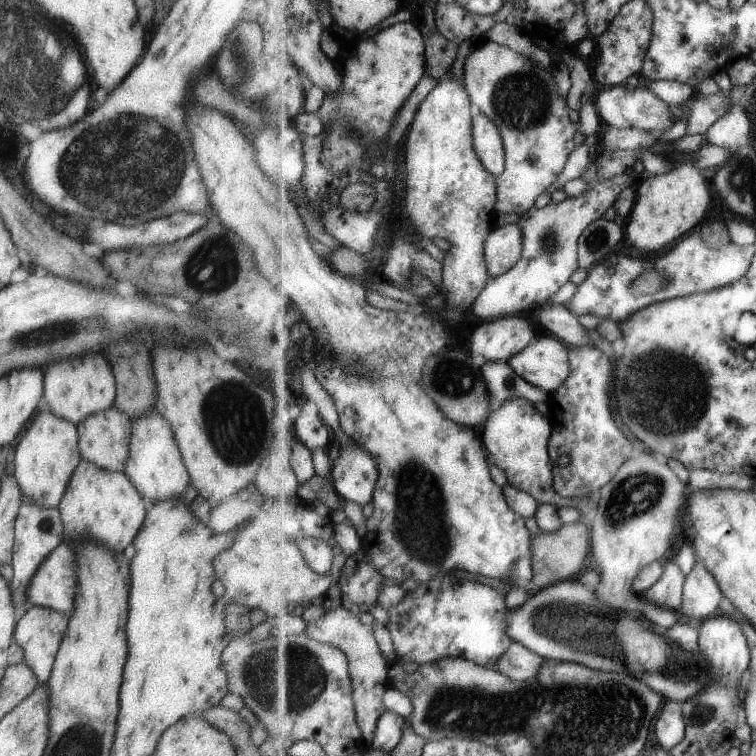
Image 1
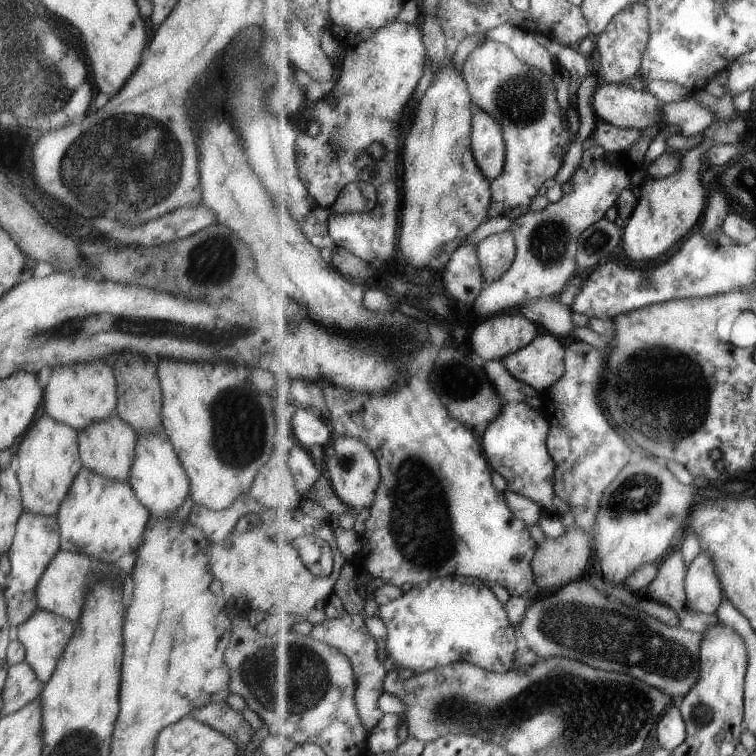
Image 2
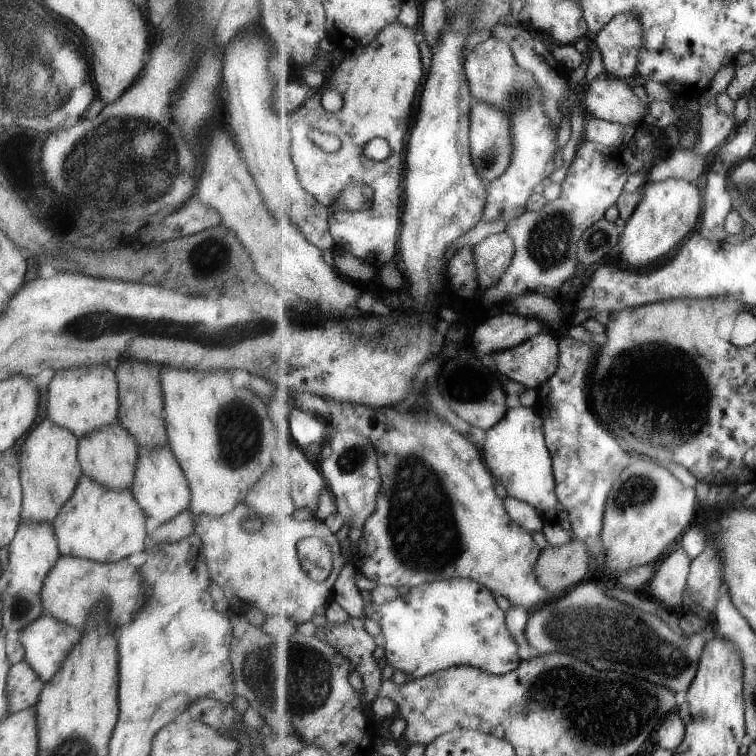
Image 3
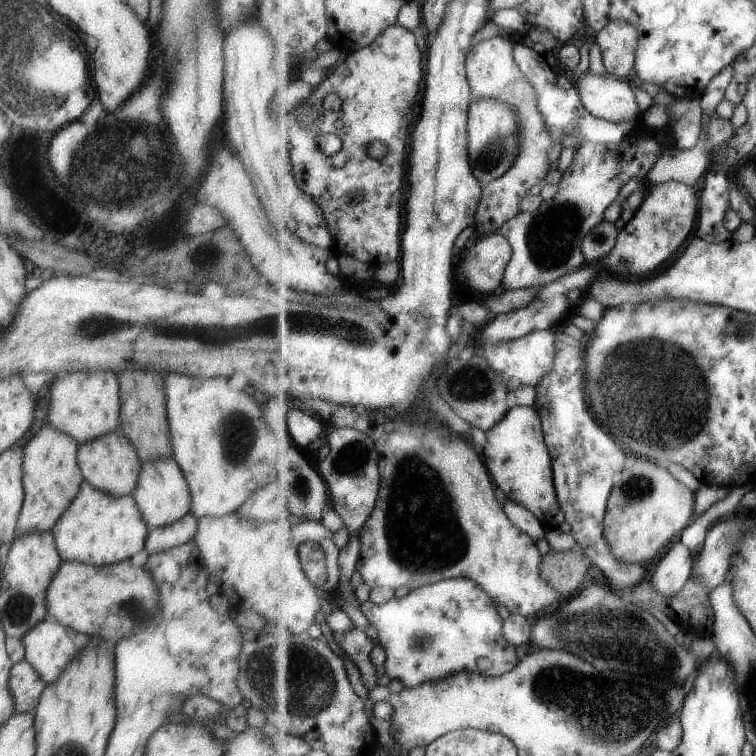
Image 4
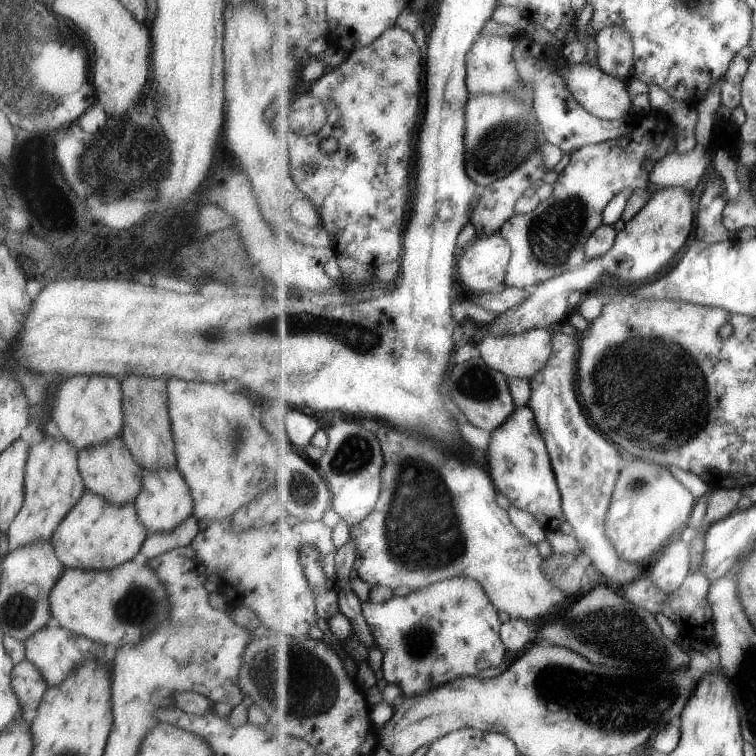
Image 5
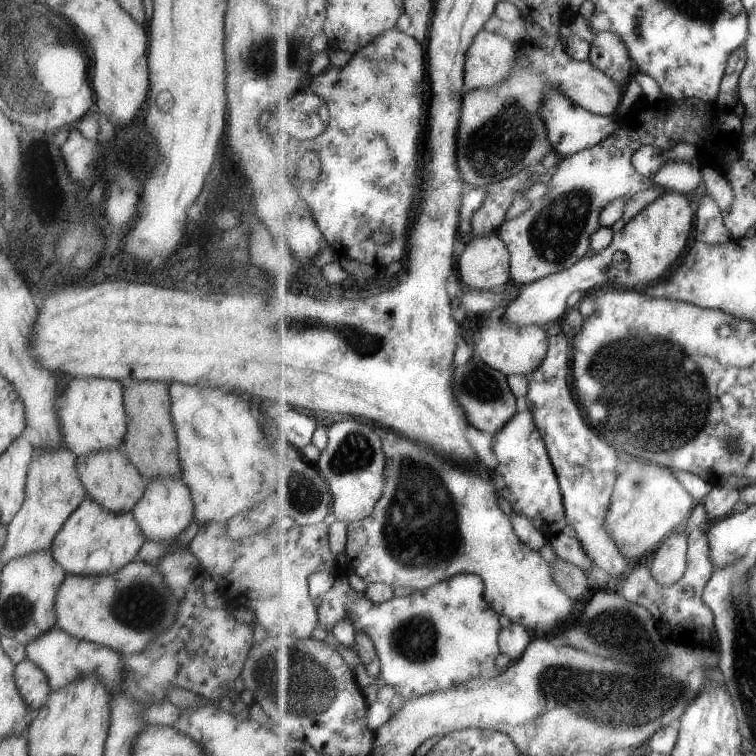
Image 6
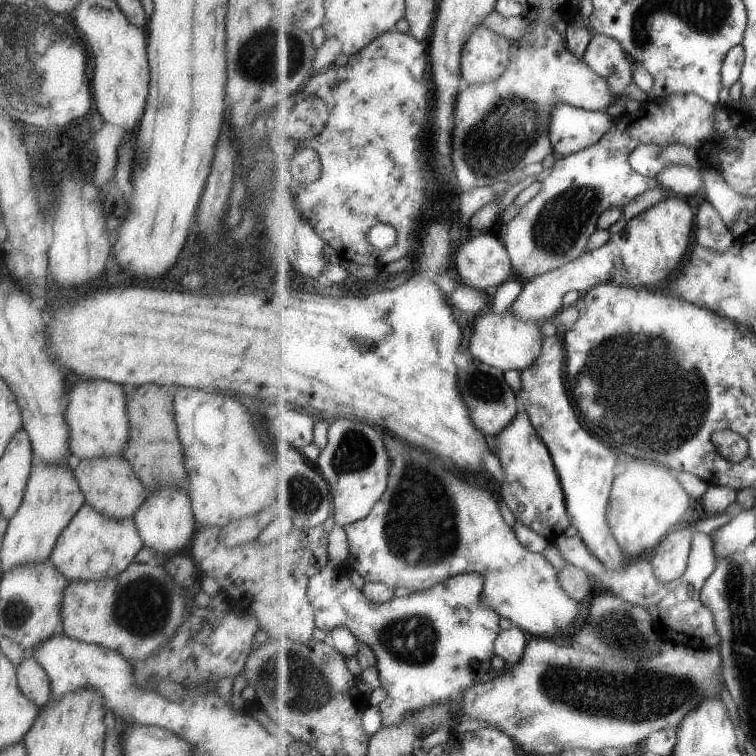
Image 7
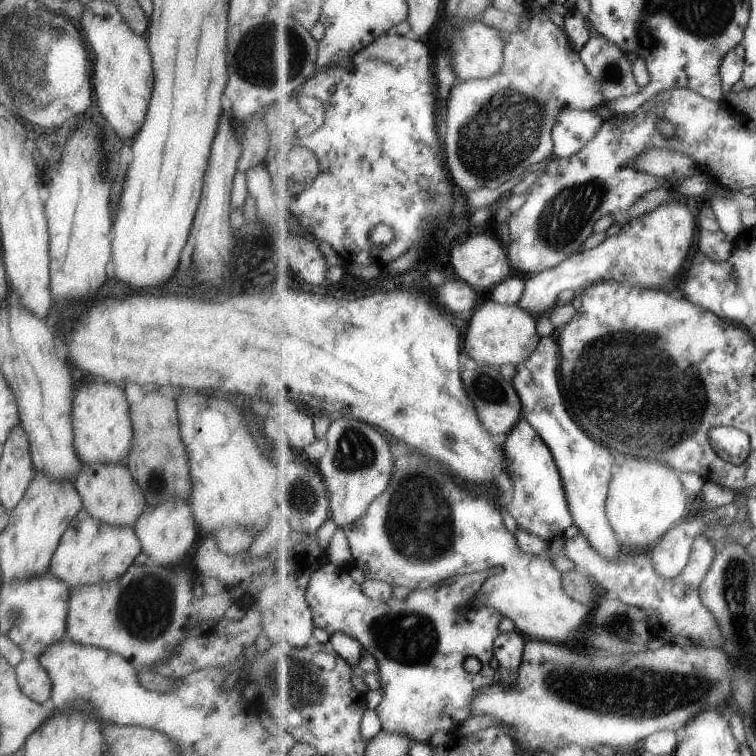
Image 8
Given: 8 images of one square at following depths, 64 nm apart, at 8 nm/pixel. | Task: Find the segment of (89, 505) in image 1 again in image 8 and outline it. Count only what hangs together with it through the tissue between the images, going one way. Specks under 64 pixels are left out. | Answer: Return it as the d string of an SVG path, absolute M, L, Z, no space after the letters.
M83 508L69 521L58 541L59 544L51 555L48 571L67 584L69 589L116 579L142 551L133 527L110 527L94 519Z

